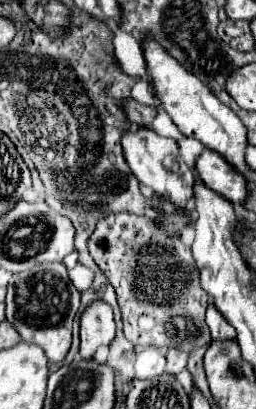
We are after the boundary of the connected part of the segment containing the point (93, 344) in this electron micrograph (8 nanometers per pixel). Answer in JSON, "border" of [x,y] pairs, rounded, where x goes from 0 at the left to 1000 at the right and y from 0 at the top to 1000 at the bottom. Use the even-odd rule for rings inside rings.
{"border":[[[367,733],[313,773],[313,866],[359,875],[375,851],[430,841],[445,826],[438,753],[406,733]]]}

